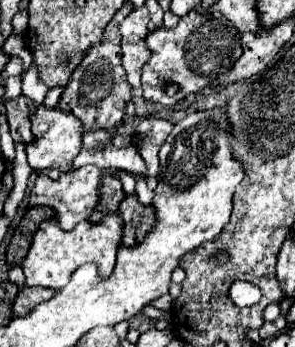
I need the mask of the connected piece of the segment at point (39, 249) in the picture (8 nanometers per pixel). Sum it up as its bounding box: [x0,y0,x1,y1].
[22,215,122,291]

